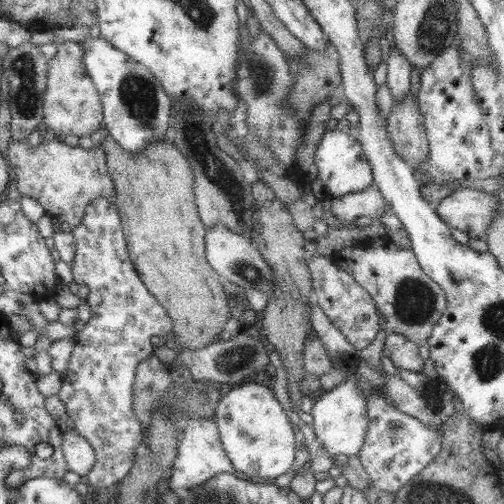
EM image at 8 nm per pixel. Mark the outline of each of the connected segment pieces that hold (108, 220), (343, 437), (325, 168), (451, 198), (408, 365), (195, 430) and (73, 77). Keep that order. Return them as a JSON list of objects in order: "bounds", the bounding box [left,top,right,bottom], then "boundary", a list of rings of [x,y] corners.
[{"bounds":[58,198,173,490],"boundary":[[[96,198],[86,209],[84,220],[80,225],[72,227],[71,233],[77,240],[75,261],[70,266],[71,272],[77,284],[83,283],[90,288],[86,302],[90,306],[91,317],[76,333],[76,349],[73,351],[69,368],[62,373],[63,387],[58,398],[66,407],[65,418],[68,425],[79,431],[96,450],[97,462],[87,476],[90,484],[98,490],[107,490],[128,477],[136,465],[136,452],[145,442],[144,425],[134,410],[137,367],[155,352],[151,338],[165,338],[166,334],[173,330],[173,322],[165,307],[155,298],[144,280],[141,280],[139,272],[135,270],[136,265],[129,255],[128,239],[115,198]]]},{"bounds":[310,370,368,460],"boundary":[[[354,370],[350,373],[351,375],[347,375],[332,390],[317,397],[310,410],[314,434],[320,446],[333,460],[336,456],[356,456],[364,441],[368,425],[365,400],[357,389],[352,375]]]},{"bounds":[313,128,373,198],"boundary":[[[328,128],[315,148],[313,162],[318,171],[318,179],[332,198],[341,197],[353,192],[361,192],[372,185],[373,175],[367,158],[361,151],[361,145],[350,135],[344,135],[338,128]]]},{"bounds":[435,188,498,239],"boundary":[[[461,188],[442,198],[435,212],[447,226],[477,239],[483,236],[498,206],[498,197],[493,193]]]},{"bounds":[381,332,423,372],"boundary":[[[387,332],[381,354],[386,356],[395,368],[421,372],[423,361],[417,353],[417,348],[417,344],[401,335]]]},{"bounds":[169,419,234,496],"boundary":[[[189,419],[183,422],[184,433],[180,436],[180,452],[176,456],[172,477],[169,480],[170,487],[180,496],[189,492],[196,486],[201,486],[205,481],[221,472],[230,473],[234,468],[227,460],[228,455],[221,450],[219,428],[211,419]]]},{"bounds":[44,41,104,137],"boundary":[[[63,41],[57,44],[58,52],[48,63],[50,66],[48,72],[48,89],[44,98],[44,123],[45,132],[54,137],[63,137],[66,135],[75,135],[76,137],[86,137],[95,134],[97,130],[104,125],[104,103],[100,97],[100,91],[97,90],[96,83],[90,77],[84,63],[84,47],[73,41]]]}]

